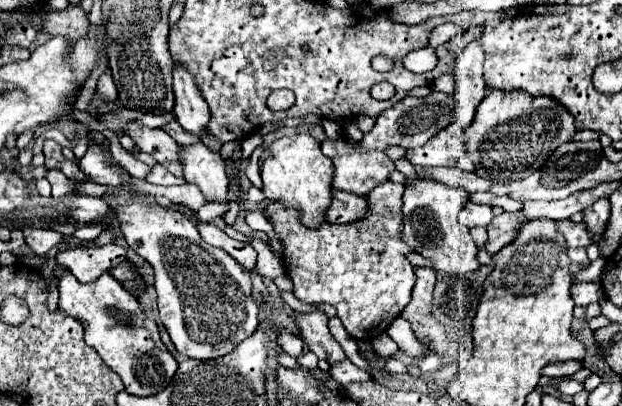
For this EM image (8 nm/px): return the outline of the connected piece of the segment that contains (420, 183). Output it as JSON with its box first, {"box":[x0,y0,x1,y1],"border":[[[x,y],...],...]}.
{"box":[403,180,479,276],"border":[[[415,180],[403,194],[403,238],[415,252],[431,258],[435,262],[435,270],[463,276],[479,268],[479,262],[475,258],[477,246],[469,234],[469,228],[461,226],[459,222],[459,210],[467,200],[467,190],[459,186],[453,188],[437,180]]]}

